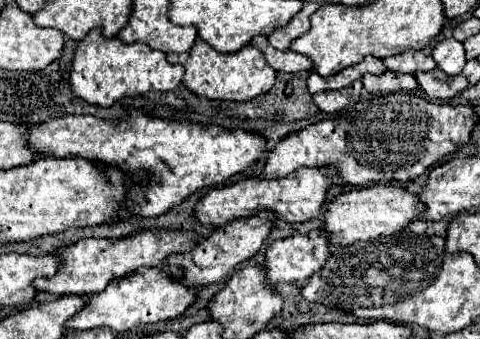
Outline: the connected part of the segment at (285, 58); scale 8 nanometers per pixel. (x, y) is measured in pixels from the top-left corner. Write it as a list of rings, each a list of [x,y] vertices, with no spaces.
[[[254,36],[252,38],[252,46],[256,46],[264,56],[266,62],[278,70],[278,72],[300,72],[300,70],[310,70],[310,58],[306,58],[304,54],[298,52],[280,52],[274,50],[270,46],[270,42],[266,40],[266,36]]]

